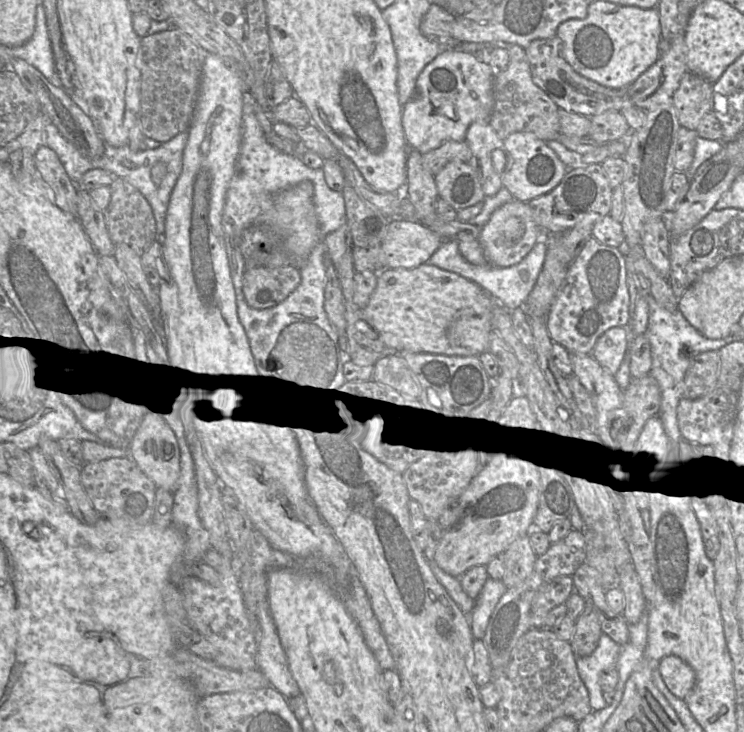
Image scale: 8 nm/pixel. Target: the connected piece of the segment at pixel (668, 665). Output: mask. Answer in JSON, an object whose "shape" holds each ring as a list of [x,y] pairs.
{"shape":[[[678,656],[662,658],[658,669],[667,688],[680,699],[685,699],[696,683],[695,671]]]}

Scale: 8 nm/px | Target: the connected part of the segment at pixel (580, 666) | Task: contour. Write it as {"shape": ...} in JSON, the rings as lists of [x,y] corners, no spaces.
{"shape":[[[602,633],[596,649],[590,655],[576,657],[577,670],[587,688],[589,703],[593,711],[608,706],[603,698],[599,677],[603,671],[616,668],[620,647],[608,635]]]}

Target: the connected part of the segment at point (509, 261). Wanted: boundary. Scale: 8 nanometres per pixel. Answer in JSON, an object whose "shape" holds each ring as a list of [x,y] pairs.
{"shape":[[[514,199],[497,208],[481,227],[478,242],[489,264],[510,267],[520,263],[531,251],[544,232],[534,219],[527,202]]]}

